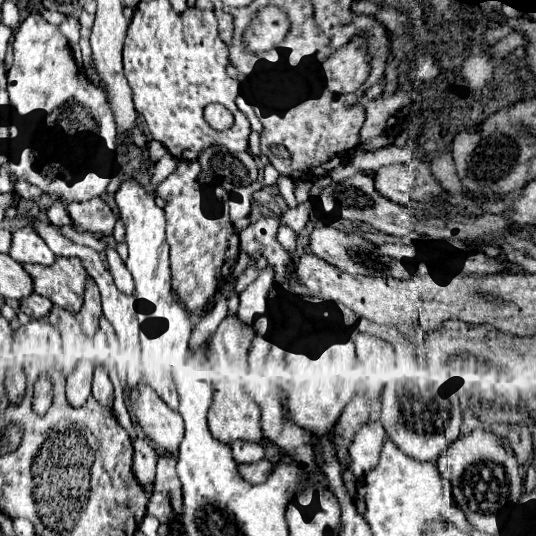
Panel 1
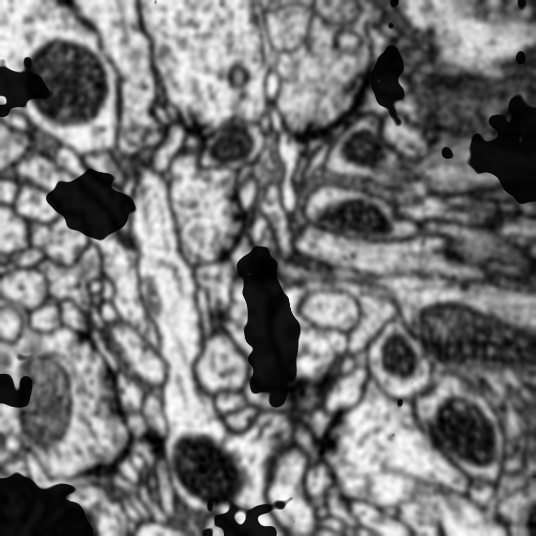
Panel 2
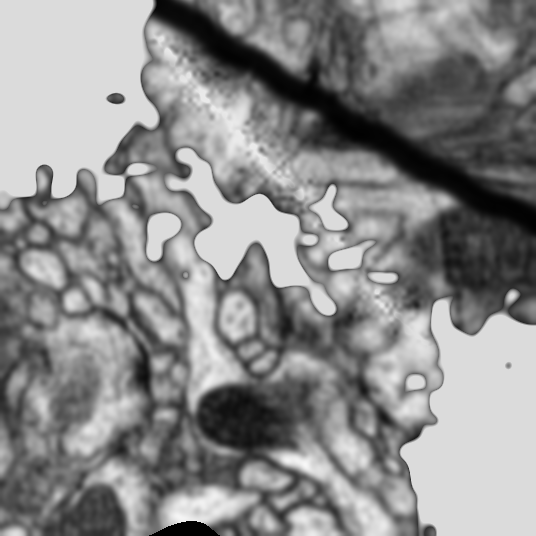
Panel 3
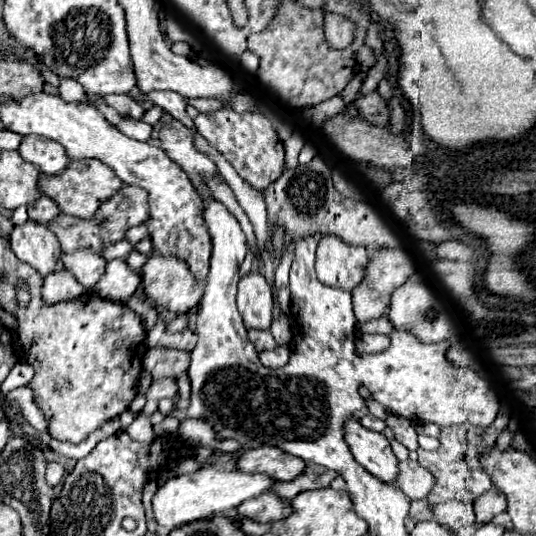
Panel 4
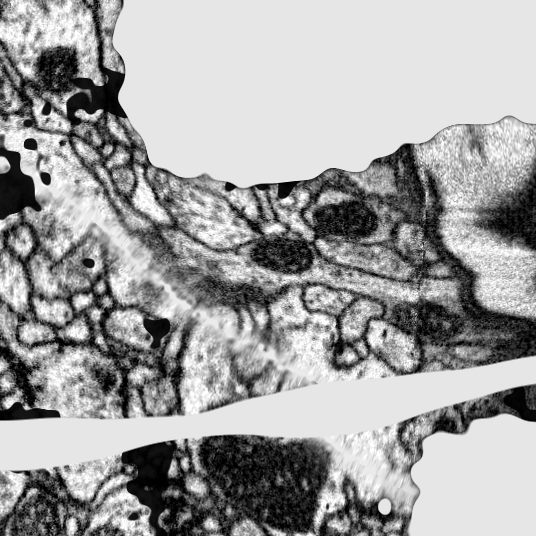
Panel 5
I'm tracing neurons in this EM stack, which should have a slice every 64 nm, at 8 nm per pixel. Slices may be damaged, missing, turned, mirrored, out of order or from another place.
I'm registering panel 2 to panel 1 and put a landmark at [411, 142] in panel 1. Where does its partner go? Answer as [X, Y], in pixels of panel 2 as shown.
[425, 83]

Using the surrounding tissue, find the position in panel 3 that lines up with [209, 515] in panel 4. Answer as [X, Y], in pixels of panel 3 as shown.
[220, 528]

